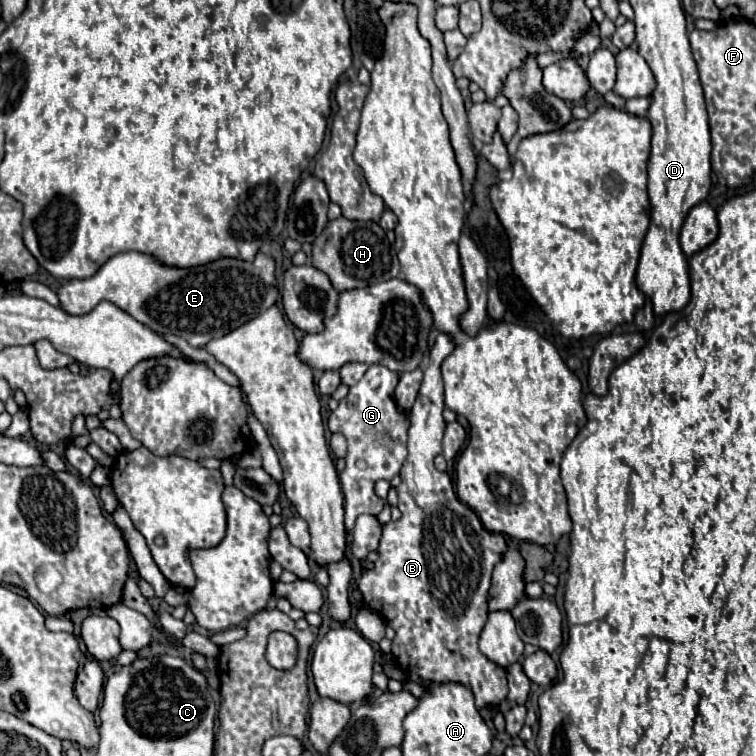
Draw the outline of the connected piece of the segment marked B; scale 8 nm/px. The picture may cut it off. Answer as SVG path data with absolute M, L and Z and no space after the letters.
M445 333L437 335L437 341L427 357L425 377L417 395L417 401L411 409L411 427L409 427L409 455L407 461L413 463L413 479L415 489L409 489L407 483L397 487L399 495L399 511L403 513L399 521L391 521L383 525L381 543L379 543L379 559L373 563L369 571L363 571L357 585L361 585L361 595L365 605L379 613L387 625L395 629L395 639L391 647L391 657L403 669L419 675L429 681L465 681L475 693L475 703L479 709L487 705L499 705L507 697L507 673L505 669L493 665L477 647L479 633L487 621L487 593L491 585L491 571L495 563L501 561L507 551L507 537L499 533L489 533L481 523L477 513L463 505L455 491L447 473L441 473L433 467L433 459L441 453L441 439L445 431L443 421L443 389L441 389L441 361L453 351L449 345L449 337Z

